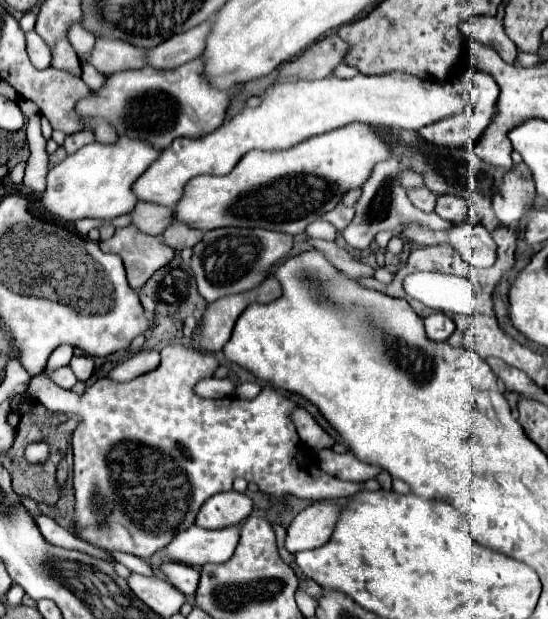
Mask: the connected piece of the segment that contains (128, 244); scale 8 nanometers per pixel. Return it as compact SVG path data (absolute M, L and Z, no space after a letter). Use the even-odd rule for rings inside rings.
M133 224L119 228L113 238L101 240L99 248L123 258L127 280L133 290L139 290L153 272L167 266L175 256L173 248L161 244L161 236L149 236L139 228L133 228Z

